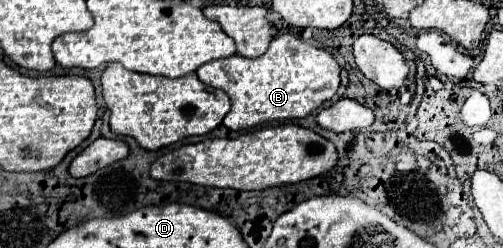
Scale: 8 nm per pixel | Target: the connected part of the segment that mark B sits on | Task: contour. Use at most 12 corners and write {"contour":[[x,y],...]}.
{"contour":[[285,33],[261,57],[197,69],[241,131],[307,117],[337,93],[331,53]]}

